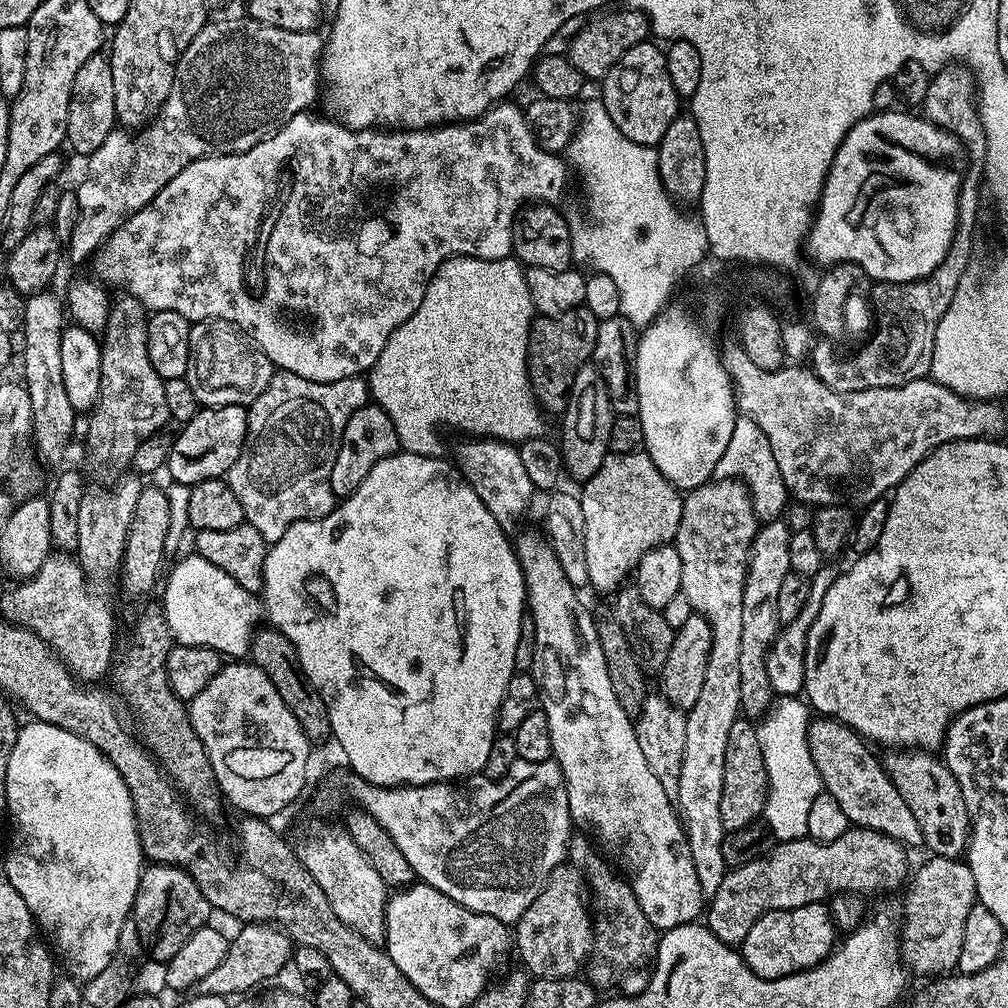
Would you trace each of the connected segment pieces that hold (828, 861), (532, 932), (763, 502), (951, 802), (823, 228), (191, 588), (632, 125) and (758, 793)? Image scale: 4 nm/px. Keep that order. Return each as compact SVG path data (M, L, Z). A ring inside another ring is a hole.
M849 827L842 838L823 844L817 840L785 840L746 866L728 868L722 886L706 904L706 923L719 940L743 945L750 926L767 912L824 902L837 892L869 894L879 888L896 888L909 875L905 845L869 828Z
M565 862L550 874L542 894L530 902L526 914L514 925L514 952L520 955L533 977L541 980L567 980L585 967L593 951L594 921L588 913L590 904L584 901L586 883L579 869Z
M745 416L737 419L730 443L715 466L714 478L740 479L745 483L752 496L752 507L757 519L764 522L779 519L784 514L782 512L787 500L790 500L790 493L779 473L769 439L753 420Z
M897 748L885 751L885 753L882 756L882 763L886 774L890 778L890 782L894 782L894 786L898 786L898 794L902 794L906 806L910 806L910 811L913 812L914 819L922 830L923 847L929 848L927 851L934 856L963 857L968 847L970 817L966 810L966 802L962 798L962 790L958 786L954 774L950 774L950 770L944 765L943 759L922 748Z
M893 110L891 112L873 111L871 114L859 120L854 127L844 134L841 140L834 162L828 167L828 177L824 183L824 189L820 195L819 205L814 213L811 228L806 237L806 252L809 252L818 263L823 266L833 264L856 264L861 273L868 276L872 282L885 284L905 284L915 280L924 280L946 258L946 254L952 245L954 230L958 222L958 194L960 193L960 180L964 177L966 156L960 147L960 140L944 128L938 127L934 122L925 120L923 115L911 116L908 110Z
M189 554L185 560L179 560L175 561L177 564L169 572L167 569L163 581L162 611L172 631L173 641L186 646L206 646L224 658L239 657L236 656L239 652L247 653L257 624L251 610L244 607L254 600L253 593L235 586L224 588L224 572L218 570L218 566L206 562L206 558Z
M652 43L630 46L630 50L626 50L626 54L614 62L602 81L602 107L606 114L610 114L614 126L618 126L618 130L622 130L630 142L656 146L678 114L678 97L674 85L670 83L670 73L666 70L665 49Z
M737 718L734 726L730 726L730 734L726 737L726 771L722 774L722 810L720 811L725 832L742 830L746 826L757 823L764 815L768 797L768 775L766 758L762 758L762 742L758 742L756 729L757 725L751 719Z

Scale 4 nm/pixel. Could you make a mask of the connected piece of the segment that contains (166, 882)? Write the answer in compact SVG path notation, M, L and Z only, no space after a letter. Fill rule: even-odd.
M149 863L140 873L138 894L134 898L130 918L137 924L145 953L151 959L167 962L182 950L182 946L186 946L190 934L209 923L208 915L213 915L213 912L190 874L169 864Z

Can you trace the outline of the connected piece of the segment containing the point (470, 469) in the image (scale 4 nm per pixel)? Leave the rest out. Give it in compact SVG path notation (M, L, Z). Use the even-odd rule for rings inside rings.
M468 438L465 444L456 448L454 463L464 476L464 480L472 487L474 494L482 498L486 510L494 514L498 526L505 530L513 530L524 520L528 507L532 504L534 489L530 477L522 467L519 447L506 440L491 438Z

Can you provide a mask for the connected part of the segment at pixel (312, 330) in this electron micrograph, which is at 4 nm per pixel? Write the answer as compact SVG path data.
M501 102L494 105L487 112L483 112L478 120L453 122L451 124L442 124L435 128L413 128L411 130L348 128L345 124L340 123L339 120L329 118L324 114L312 116L313 113L311 111L299 112L294 118L290 118L290 122L286 126L282 126L273 136L258 142L250 150L235 152L229 156L207 156L201 160L190 162L190 166L186 166L186 170L182 170L182 174L178 174L178 178L173 178L172 181L166 182L166 186L162 186L162 190L158 190L158 194L149 204L142 206L142 210L135 212L128 220L123 220L120 223L120 227L114 230L114 234L110 234L108 241L102 245L94 257L94 263L96 263L94 275L97 280L105 285L121 284L124 287L121 289L127 290L134 298L138 298L138 302L145 310L182 314L182 318L186 318L190 322L199 322L201 320L225 320L230 322L234 327L240 329L245 336L249 337L256 347L263 350L266 358L273 366L285 372L293 372L302 378L313 380L314 382L338 382L342 378L364 376L372 369L374 362L378 362L378 354L382 354L382 346L386 346L386 342L390 342L390 334L394 334L394 330L398 330L398 326L402 326L402 322L406 322L406 318L410 318L410 314L414 314L414 310L418 310L418 306L428 289L428 283L431 282L434 274L442 265L454 256L473 256L483 260L509 259L513 255L512 227L516 217L520 214L520 209L533 202L556 202L556 199L567 190L570 168L566 163L565 157L546 151L536 140L536 135L530 130L525 109L521 105L519 108L516 104L508 103L512 102Z

